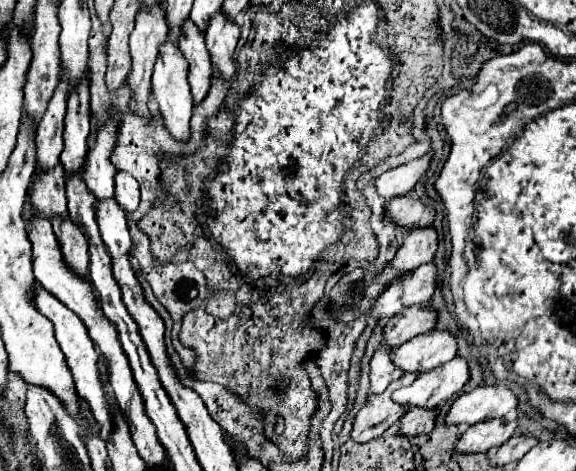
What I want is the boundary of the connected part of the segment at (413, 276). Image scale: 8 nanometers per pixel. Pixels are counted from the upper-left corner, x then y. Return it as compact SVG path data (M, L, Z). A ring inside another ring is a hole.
M434 262L418 266L404 280L404 290L402 290L404 306L428 304L434 290L436 290L436 266L434 266Z

